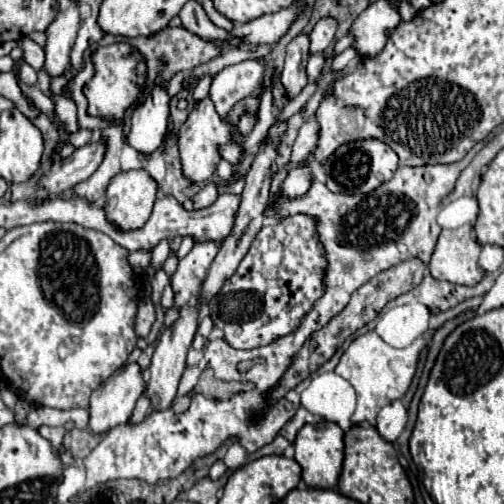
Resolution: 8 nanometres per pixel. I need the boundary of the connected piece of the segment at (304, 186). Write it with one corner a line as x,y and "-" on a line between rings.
299,167
299,169
293,169
289,171
281,191
289,197
301,197
307,193
311,185
311,169
309,167

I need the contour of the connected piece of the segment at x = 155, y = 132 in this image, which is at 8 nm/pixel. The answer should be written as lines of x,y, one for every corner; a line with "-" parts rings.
157,81
153,93
137,105
131,117
131,131
127,145
143,155
151,155
165,139
169,119
169,97
161,81

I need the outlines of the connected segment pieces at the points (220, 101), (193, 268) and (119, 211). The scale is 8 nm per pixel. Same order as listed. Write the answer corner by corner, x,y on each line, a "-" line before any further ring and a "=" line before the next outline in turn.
241,61
229,65
213,75
209,99
215,111
227,123
233,107
245,97
261,97
265,87
265,63
263,61
=
195,243
193,249
183,259
179,259
177,271
171,277
171,287
175,293
173,309
187,305
191,297
197,295
201,283
207,277
209,265
217,255
217,249
219,243
=
123,171
115,175
107,187
105,215
109,215
109,221
121,227
121,231
143,227
151,215
157,191
159,187
147,171

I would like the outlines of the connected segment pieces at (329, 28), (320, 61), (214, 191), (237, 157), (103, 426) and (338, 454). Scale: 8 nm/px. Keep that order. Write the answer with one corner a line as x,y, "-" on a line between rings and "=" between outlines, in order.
321,19
321,21
313,27
313,31
311,31
311,35
309,35
309,39
311,39
309,53
321,53
321,51
325,51
325,49
331,45
331,41
333,41
335,29
337,29
335,19
=
311,55
311,57
309,57
309,63
307,63
307,75
309,75
309,81
315,81
315,79
321,75
325,63
327,63
327,59
325,59
323,55
=
207,183
207,185
193,197
195,209
209,207
217,197
219,197
219,185
217,185
217,183
=
229,143
229,145
225,145
225,147
219,147
219,155
221,155
223,159
227,159
233,167
237,167
239,161
241,161
241,157
243,157
243,153
241,153
241,145
=
137,363
115,371
99,389
93,391
89,401
89,429
91,433
107,433
109,429
127,423
145,383
=
317,423
317,425
305,425
297,437
295,437
295,461
303,469
303,481
307,487
313,489
331,489
335,487
341,465
343,465
343,429
335,423

